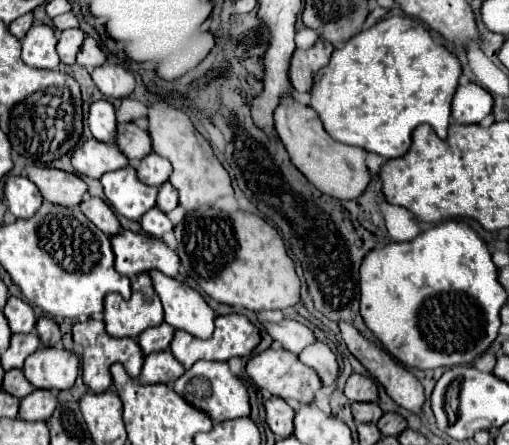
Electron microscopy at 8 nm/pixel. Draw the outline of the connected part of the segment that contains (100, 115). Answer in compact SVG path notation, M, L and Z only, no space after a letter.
M96 100L88 112L88 128L92 136L100 142L114 142L116 136L116 116L114 106L108 100Z

